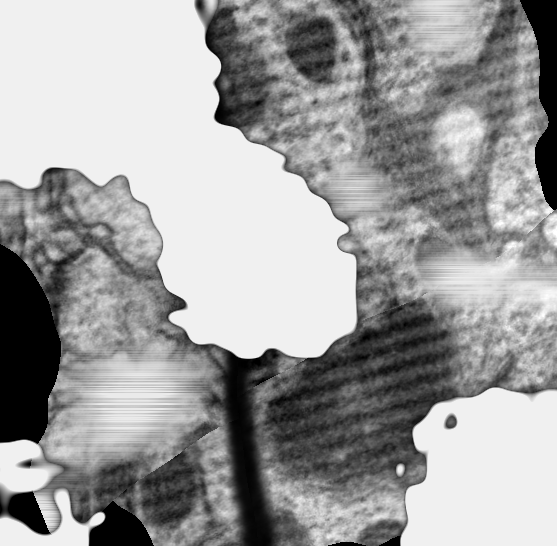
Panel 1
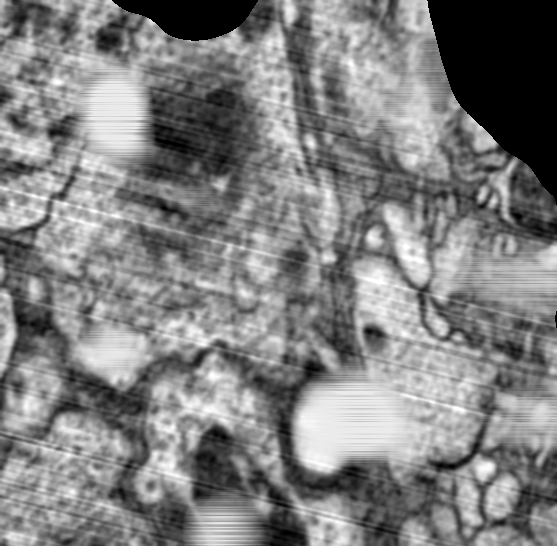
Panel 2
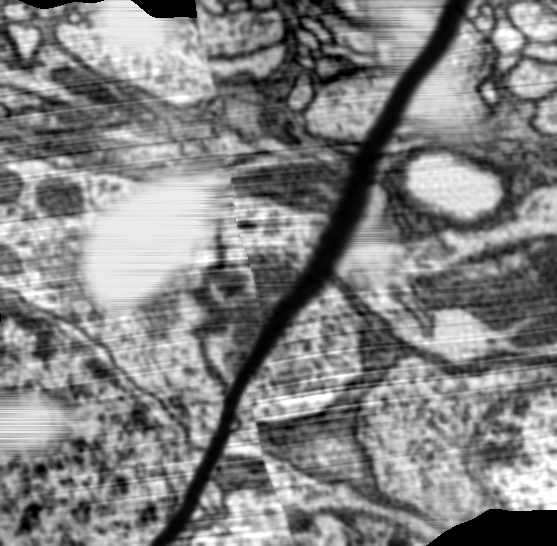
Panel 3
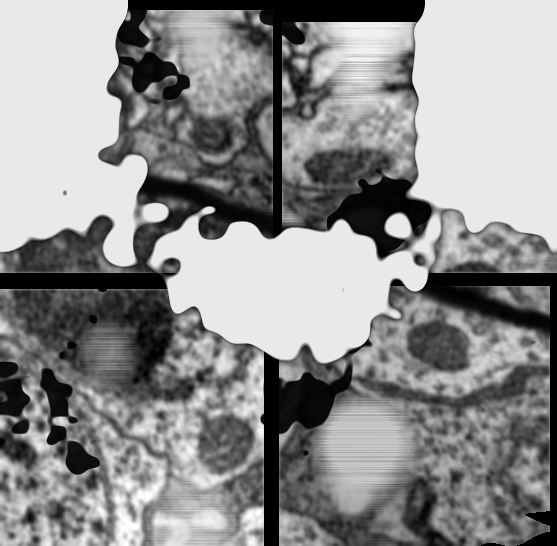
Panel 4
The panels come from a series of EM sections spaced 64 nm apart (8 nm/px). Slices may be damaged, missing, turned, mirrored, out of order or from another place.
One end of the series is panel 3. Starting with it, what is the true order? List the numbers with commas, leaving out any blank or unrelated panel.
3, 2, 1, 4

